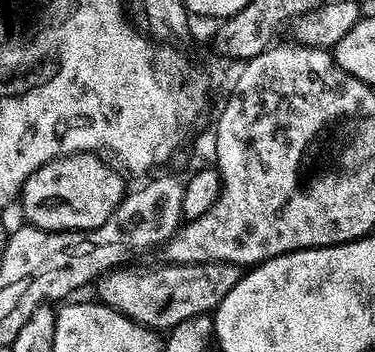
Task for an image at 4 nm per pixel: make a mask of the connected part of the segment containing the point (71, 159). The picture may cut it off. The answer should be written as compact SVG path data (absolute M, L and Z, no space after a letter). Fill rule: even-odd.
M69 154L54 158L48 164L36 168L36 172L32 172L32 176L28 176L22 186L20 203L25 221L41 230L100 228L100 224L104 224L104 220L116 212L128 193L128 185L121 176L105 157L98 154Z

